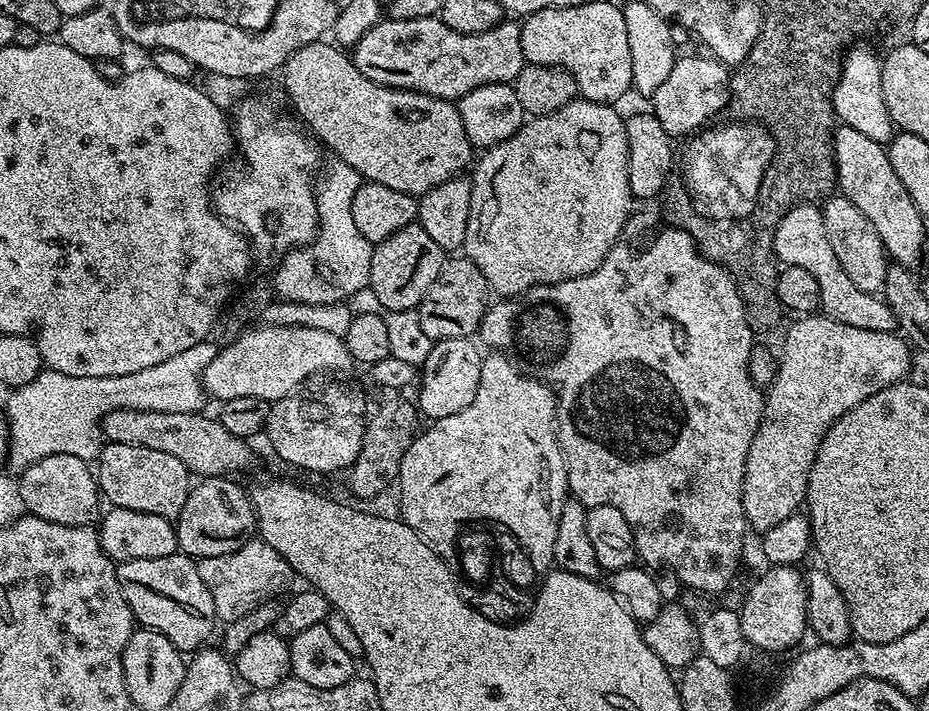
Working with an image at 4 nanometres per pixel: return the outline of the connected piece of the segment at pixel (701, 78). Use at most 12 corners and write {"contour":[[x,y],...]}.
{"contour":[[681,55],[650,97],[669,137],[719,117],[730,100],[719,59]]}

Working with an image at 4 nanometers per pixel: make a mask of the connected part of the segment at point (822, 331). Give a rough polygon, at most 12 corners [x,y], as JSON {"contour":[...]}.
{"contour":[[788,328],[746,458],[749,529],[805,503],[822,438],[901,383],[896,332]]}

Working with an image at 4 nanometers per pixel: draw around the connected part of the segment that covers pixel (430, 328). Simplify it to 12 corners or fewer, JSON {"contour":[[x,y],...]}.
{"contour":[[467,256],[445,259],[415,311],[433,342],[479,333],[490,289]]}

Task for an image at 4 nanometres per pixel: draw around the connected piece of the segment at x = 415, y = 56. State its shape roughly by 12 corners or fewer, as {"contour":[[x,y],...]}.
{"contour":[[387,18],[354,47],[376,84],[459,101],[512,84],[520,24]]}

